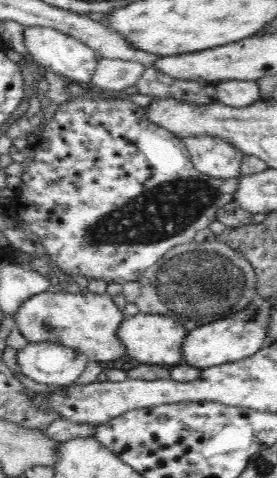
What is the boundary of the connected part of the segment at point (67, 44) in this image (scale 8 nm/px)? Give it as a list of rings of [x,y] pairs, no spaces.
[[[25,26],[24,29],[24,44],[37,63],[64,75],[68,82],[79,82],[84,86],[91,85],[95,67],[100,59],[100,55],[95,50],[70,35],[49,27]]]

